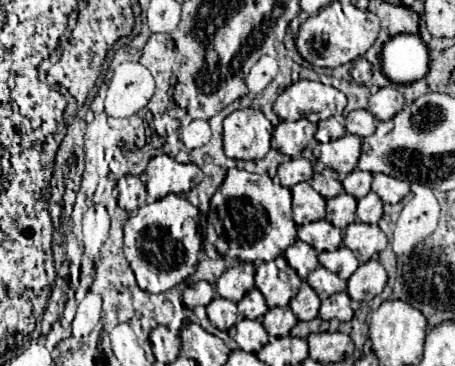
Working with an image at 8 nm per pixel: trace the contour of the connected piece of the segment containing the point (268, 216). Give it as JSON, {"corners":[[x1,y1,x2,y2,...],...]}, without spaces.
{"corners":[[240,168,228,170,226,180,210,200,210,212,208,212,208,240,222,256,240,258,244,262,274,260,288,246,296,242,296,232,298,228,292,220,292,194,288,188,280,186,268,174,250,174]]}

